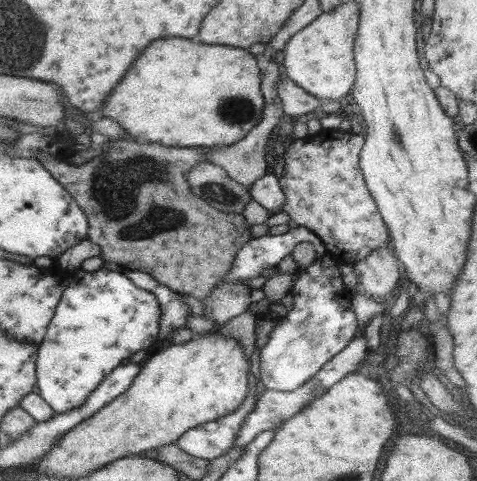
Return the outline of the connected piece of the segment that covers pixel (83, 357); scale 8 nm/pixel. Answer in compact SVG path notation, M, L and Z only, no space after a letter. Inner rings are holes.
M102 266L95 272L86 272L82 267L71 272L70 276L68 276L68 287L66 287L66 290L62 293L62 298L56 306L54 317L52 317L52 321L50 321L48 325L48 332L46 332L46 336L44 336L36 351L36 386L38 386L38 394L52 407L52 410L55 410L55 414L70 412L77 406L84 404L85 400L89 398L90 393L98 389L98 385L106 379L106 376L110 375L110 372L112 372L114 368L121 366L121 362L125 358L130 358L130 356L138 352L138 350L145 350L157 341L160 320L162 320L162 311L160 311L158 299L151 292L135 286L123 273L113 272L105 266Z

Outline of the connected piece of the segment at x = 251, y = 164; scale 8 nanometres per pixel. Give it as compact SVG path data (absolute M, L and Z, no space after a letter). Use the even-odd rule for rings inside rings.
M274 58L266 61L260 60L260 62L264 64L262 66L262 76L260 76L260 88L262 88L262 96L264 96L264 116L262 116L260 124L256 124L242 140L227 147L210 149L205 154L206 161L221 166L230 178L233 178L243 187L246 187L249 192L250 186L269 172L266 167L264 148L266 148L266 142L268 142L274 126L278 126L278 120L280 120L280 116L283 114L283 106L276 90L277 82L281 78L278 71L278 62L274 61Z

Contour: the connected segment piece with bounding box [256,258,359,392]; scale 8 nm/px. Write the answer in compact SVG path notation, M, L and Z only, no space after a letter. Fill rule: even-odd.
M316 258L310 266L299 268L297 273L298 280L294 281L294 287L290 290L290 294L294 296L292 308L274 325L268 342L260 348L261 363L256 373L265 389L286 392L302 388L302 384L312 380L324 364L348 346L358 330L359 322L352 310L353 292L344 284L337 263L323 268L321 260Z

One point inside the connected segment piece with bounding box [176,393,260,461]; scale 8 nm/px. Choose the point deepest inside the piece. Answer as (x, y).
(210, 440)

